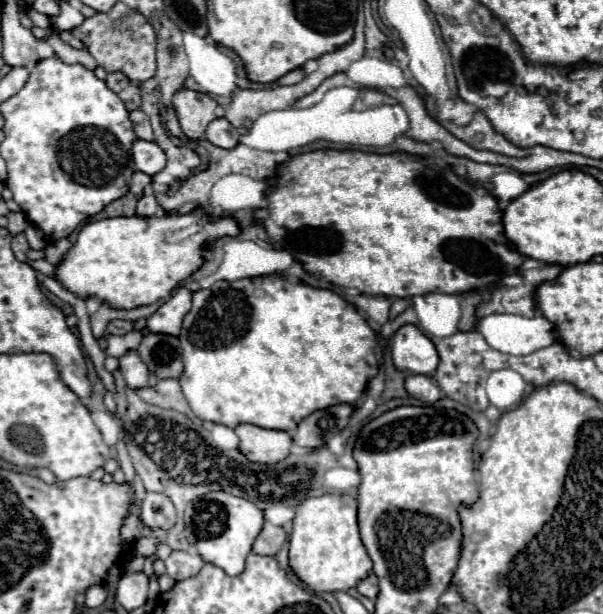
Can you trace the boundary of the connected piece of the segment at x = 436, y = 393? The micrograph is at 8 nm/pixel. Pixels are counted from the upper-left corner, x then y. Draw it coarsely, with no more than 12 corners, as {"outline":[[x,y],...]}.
{"outline":[[406,375],[406,391],[424,403],[442,399],[426,375]]}

